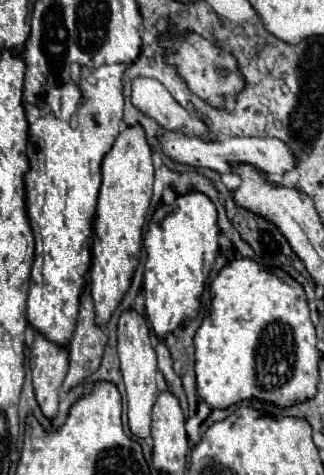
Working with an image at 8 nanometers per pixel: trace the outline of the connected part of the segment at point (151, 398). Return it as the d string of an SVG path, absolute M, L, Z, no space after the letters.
M127 311L119 319L119 331L117 331L119 343L117 343L117 353L121 361L121 373L125 381L125 391L127 391L127 415L129 415L129 429L133 435L145 439L149 437L149 425L151 425L151 409L155 405L155 399L159 395L157 385L155 385L155 375L157 375L157 357L151 347L151 333L147 327L145 317L141 317L135 311Z

